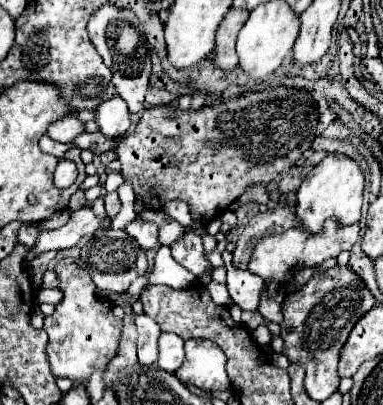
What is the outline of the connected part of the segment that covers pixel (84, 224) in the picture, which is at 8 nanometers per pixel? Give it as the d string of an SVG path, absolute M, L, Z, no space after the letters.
M78 209L70 213L70 221L54 231L42 231L36 239L34 245L34 253L40 255L44 251L52 251L52 249L68 249L74 247L84 235L92 235L96 229L100 229L102 219L96 217L92 213L92 209Z

